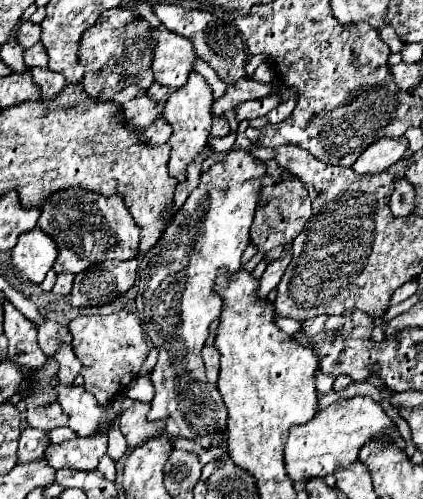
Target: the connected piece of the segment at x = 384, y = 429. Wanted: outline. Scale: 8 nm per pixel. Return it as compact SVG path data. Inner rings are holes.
M368 396L350 398L348 404L338 406L330 404L322 412L316 412L316 416L300 426L292 426L288 440L286 440L286 472L292 480L306 480L312 476L324 478L338 470L340 466L350 466L356 458L360 448L372 440L382 438L392 432L394 422L388 418L388 414L382 410L378 402L374 402Z

